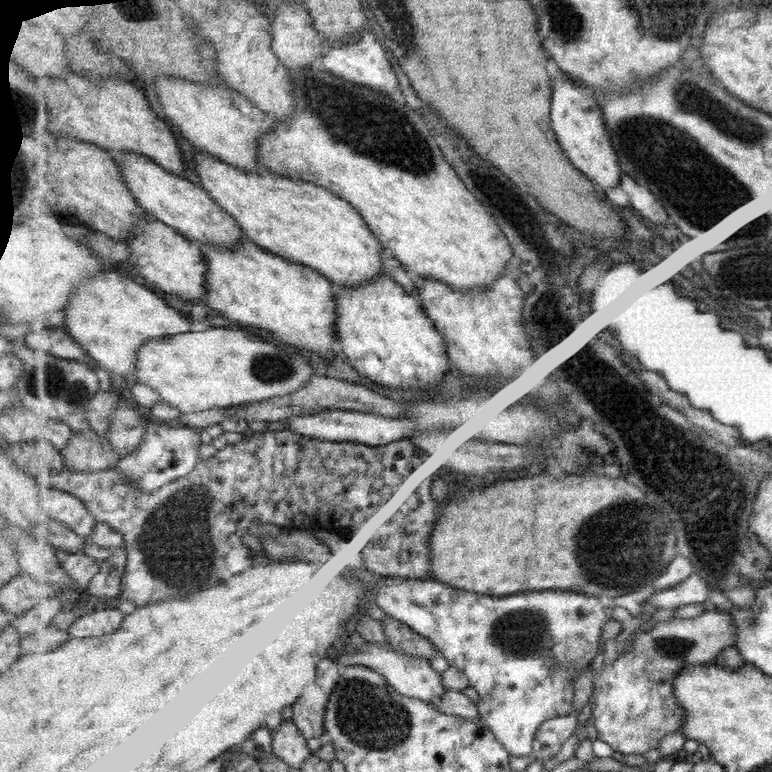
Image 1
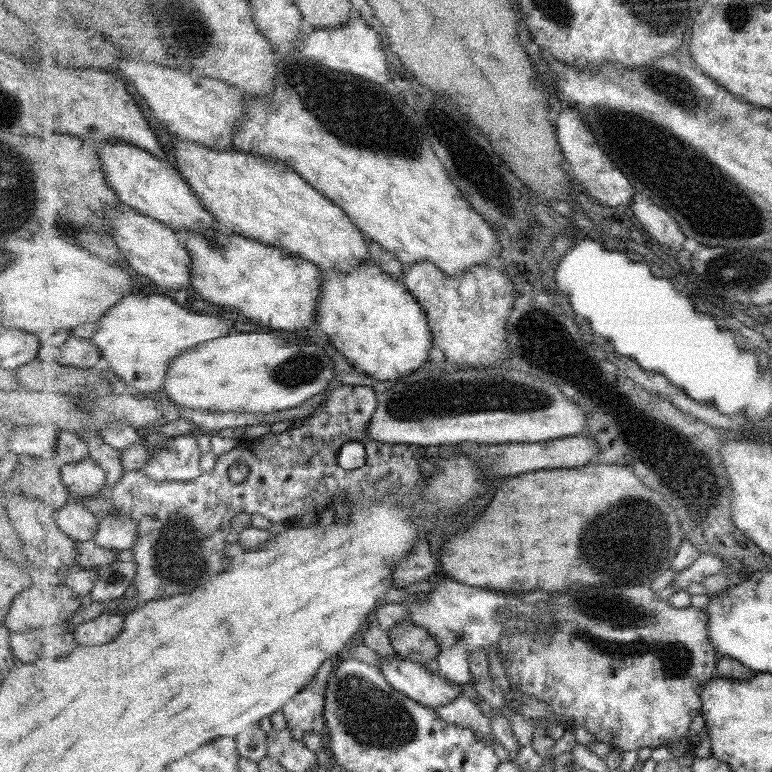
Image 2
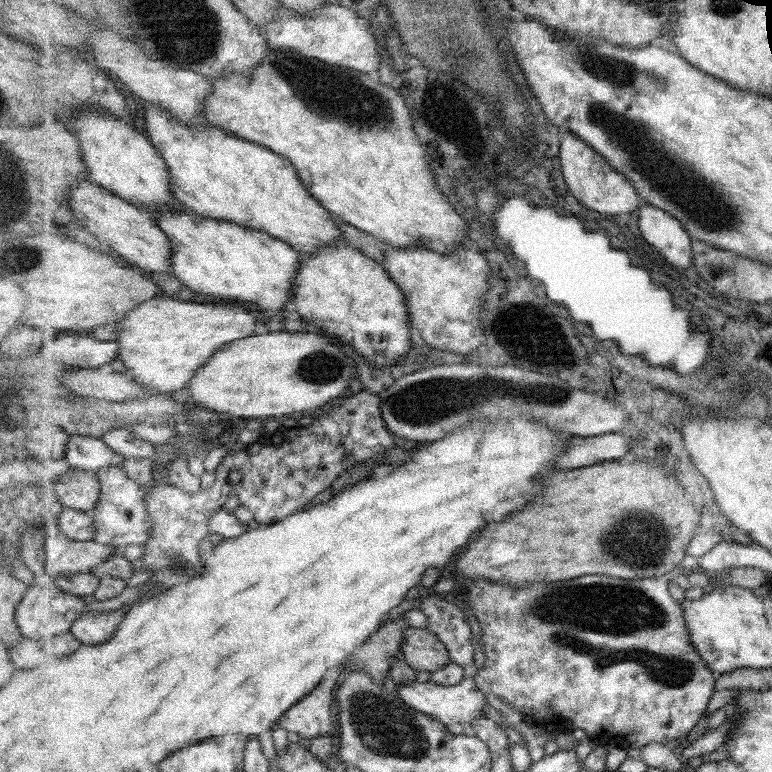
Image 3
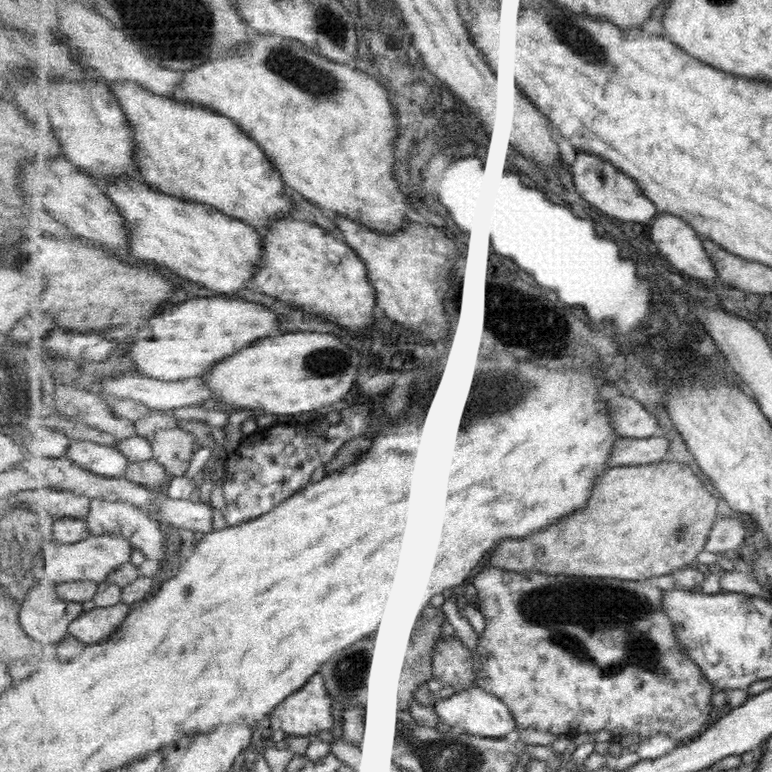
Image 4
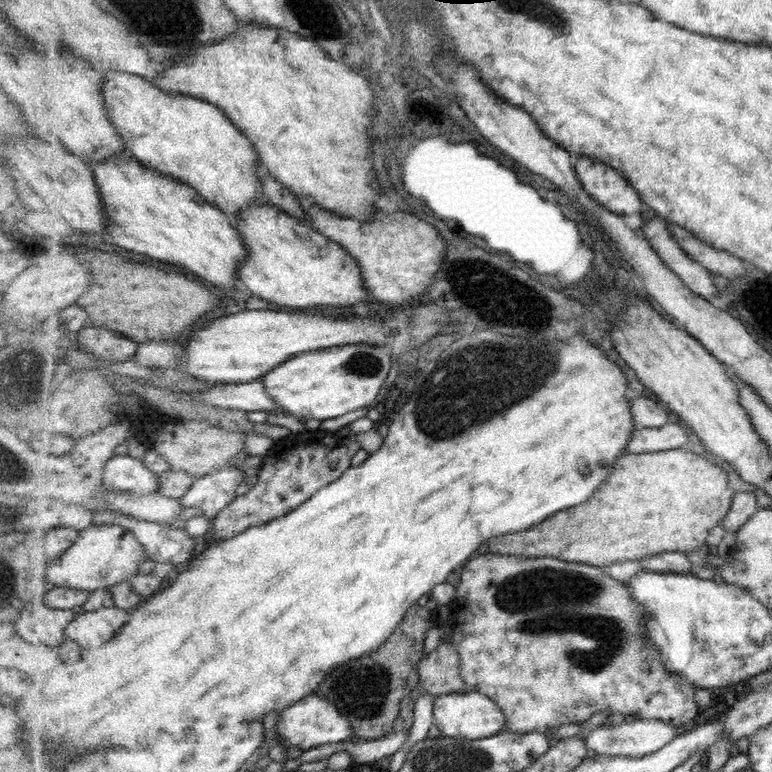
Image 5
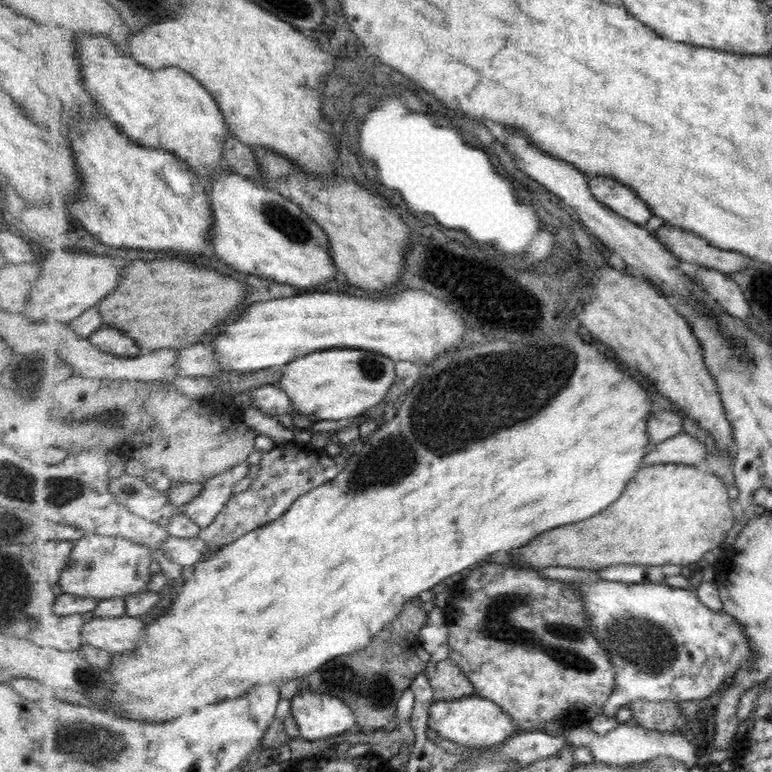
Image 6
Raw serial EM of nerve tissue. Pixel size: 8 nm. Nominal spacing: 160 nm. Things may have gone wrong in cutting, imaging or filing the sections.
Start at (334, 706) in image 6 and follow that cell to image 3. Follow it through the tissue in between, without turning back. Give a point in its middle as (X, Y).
(313, 717)

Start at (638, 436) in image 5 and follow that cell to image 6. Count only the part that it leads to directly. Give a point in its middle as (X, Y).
(683, 449)

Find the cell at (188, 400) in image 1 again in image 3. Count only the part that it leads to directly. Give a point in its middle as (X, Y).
(273, 374)

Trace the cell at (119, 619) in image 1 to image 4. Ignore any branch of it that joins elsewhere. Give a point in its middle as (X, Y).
(98, 625)

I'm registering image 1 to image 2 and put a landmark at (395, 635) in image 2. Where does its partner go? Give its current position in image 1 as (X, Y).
(402, 643)

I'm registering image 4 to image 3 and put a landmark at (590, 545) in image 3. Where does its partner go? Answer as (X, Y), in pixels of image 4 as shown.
(599, 547)

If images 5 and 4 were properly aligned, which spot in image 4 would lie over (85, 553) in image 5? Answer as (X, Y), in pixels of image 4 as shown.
(91, 550)

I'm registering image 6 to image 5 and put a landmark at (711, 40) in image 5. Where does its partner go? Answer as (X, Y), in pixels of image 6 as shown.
(713, 61)

